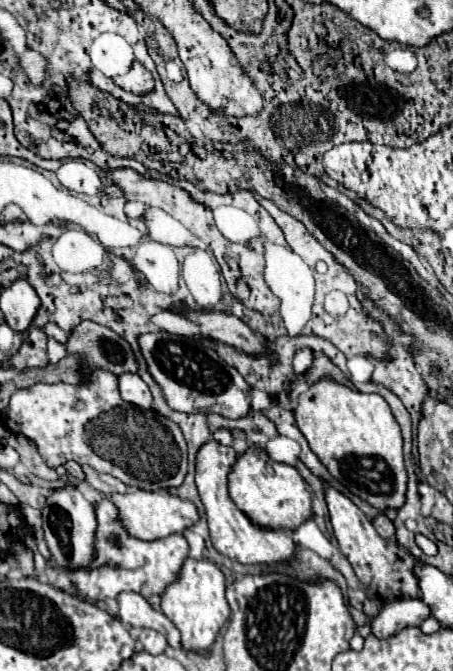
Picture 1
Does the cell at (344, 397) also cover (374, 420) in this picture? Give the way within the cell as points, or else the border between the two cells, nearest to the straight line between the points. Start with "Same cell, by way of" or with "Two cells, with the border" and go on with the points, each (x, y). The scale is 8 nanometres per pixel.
Same cell, by way of (376, 414)

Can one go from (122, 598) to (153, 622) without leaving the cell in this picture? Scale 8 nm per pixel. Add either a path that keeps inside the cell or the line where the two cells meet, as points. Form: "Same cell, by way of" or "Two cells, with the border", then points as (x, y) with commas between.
Same cell, by way of (138, 612)

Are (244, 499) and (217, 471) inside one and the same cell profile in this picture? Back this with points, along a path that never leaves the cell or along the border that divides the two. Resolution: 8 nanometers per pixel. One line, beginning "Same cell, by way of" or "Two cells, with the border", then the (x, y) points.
Two cells, with the border (236, 456), (235, 466), (228, 476), (228, 490), (237, 509), (242, 511), (253, 525), (257, 525), (261, 529), (284, 530), (290, 533)

